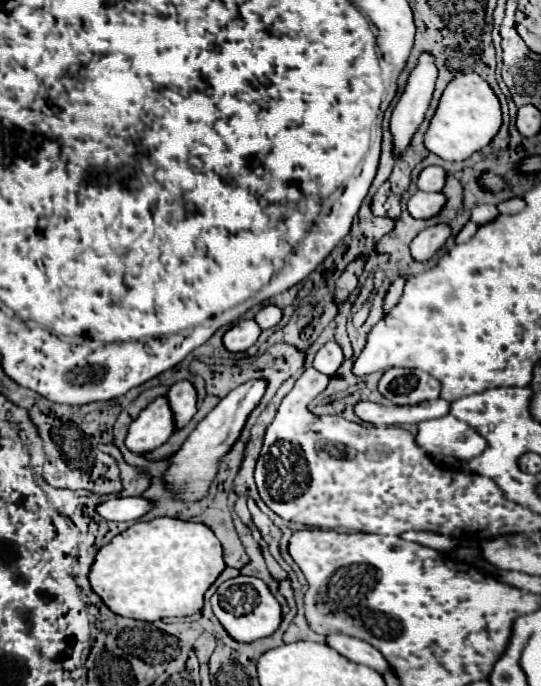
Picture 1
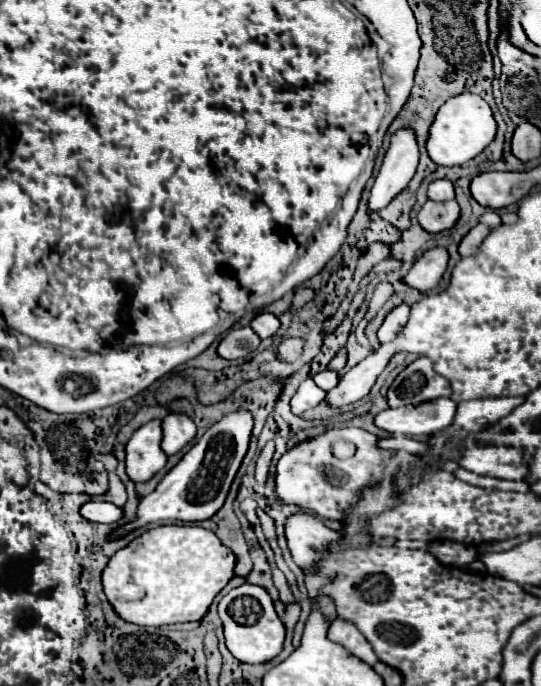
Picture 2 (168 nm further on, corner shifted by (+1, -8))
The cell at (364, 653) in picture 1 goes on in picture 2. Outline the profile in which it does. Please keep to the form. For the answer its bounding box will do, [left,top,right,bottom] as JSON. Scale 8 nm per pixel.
[329,618,377,666]

